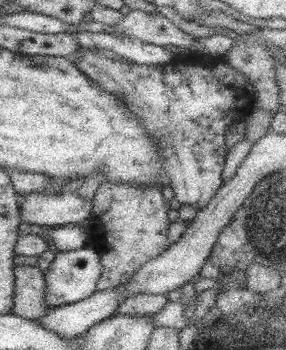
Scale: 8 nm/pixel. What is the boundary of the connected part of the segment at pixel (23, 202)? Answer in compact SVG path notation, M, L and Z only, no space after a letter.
M33 192L19 196L21 222L33 226L58 227L66 224L80 224L89 220L91 201L77 193L47 194Z

